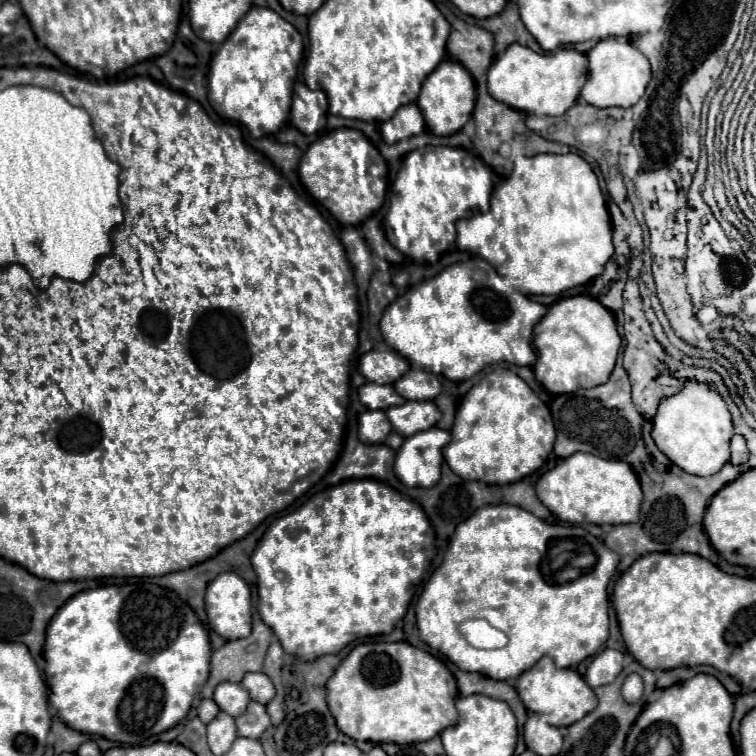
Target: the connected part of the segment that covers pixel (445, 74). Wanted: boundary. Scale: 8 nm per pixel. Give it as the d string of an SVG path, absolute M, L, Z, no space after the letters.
M445 59L421 85L417 105L423 113L425 125L433 135L453 135L457 133L471 117L475 107L475 83L469 71L457 61Z

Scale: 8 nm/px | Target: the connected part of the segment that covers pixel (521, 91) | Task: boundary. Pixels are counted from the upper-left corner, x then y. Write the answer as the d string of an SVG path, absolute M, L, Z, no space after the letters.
M509 45L488 70L487 86L497 101L517 111L533 115L563 115L577 101L587 72L587 57L575 49L561 47L550 53L539 54L523 45Z

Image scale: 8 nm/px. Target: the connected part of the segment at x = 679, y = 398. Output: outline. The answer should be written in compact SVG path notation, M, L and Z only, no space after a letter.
M687 381L685 389L661 401L653 419L653 441L679 469L691 475L715 475L729 463L729 441L733 423L727 403L705 383Z

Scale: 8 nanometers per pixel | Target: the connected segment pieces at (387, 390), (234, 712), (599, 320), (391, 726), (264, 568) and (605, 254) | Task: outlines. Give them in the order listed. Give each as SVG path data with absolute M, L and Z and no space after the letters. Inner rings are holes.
M365 383L359 387L359 401L367 409L389 409L395 405L403 405L405 399L395 393L393 385L375 385L375 383Z
M221 683L215 689L213 701L219 705L221 711L231 713L231 717L239 717L239 713L247 709L249 693L239 683Z
M577 295L549 307L547 315L535 325L533 343L537 351L537 363L533 365L537 381L549 393L563 395L605 383L615 367L621 337L609 309L603 309L603 305L591 297Z
M405 641L357 645L327 681L327 705L339 729L355 741L423 743L457 723L457 681L431 653Z
M359 479L359 481L345 481L345 483L339 483L334 486L330 486L327 489L314 495L303 505L289 513L289 515L283 515L271 523L271 527L265 531L265 535L261 537L255 553L251 555L251 563L253 563L253 569L257 573L257 589L259 589L259 615L261 619L273 629L273 633L277 635L279 643L283 645L285 653L289 655L295 655L299 661L315 661L319 659L321 655L329 655L329 653L339 653L343 647L347 647L349 643L353 643L355 639L359 637L371 637L371 635L389 635L391 629L395 627L395 623L399 619L403 619L403 615L407 613L407 607L411 603L411 597L415 593L415 587L421 583L423 579L423 573L425 573L425 567L429 563L429 559L433 557L433 541L435 541L435 533L433 533L433 527L427 519L427 515L423 513L421 505L419 503L413 503L409 501L407 497L403 497L399 491L395 491L393 487L381 483L381 481L371 481L371 479ZM325 503L331 503L331 509L333 509L333 515L335 515L335 521L327 523L327 519L323 517L323 505ZM277 573L283 573L285 577L279 579Z
M543 153L535 157L517 157L513 165L513 173L497 183L491 197L491 209L457 223L457 247L483 257L501 277L511 279L513 287L519 287L523 295L559 295L603 273L603 265L613 255L611 217L597 175L589 163L577 153ZM567 213L575 213L575 229L567 225Z

